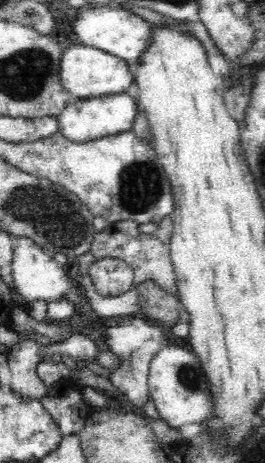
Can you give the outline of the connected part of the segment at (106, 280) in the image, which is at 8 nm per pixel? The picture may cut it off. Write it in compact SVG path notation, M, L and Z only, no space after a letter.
M107 257L90 265L89 275L99 294L116 297L133 284L134 270L125 261Z

